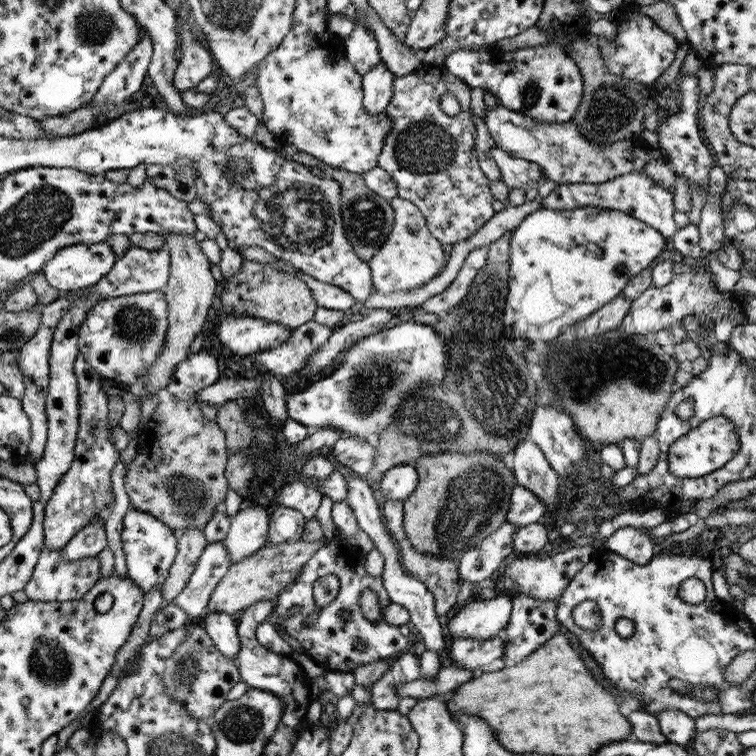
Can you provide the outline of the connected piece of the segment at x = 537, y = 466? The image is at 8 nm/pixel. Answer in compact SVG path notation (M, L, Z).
M529 438L520 441L512 451L512 473L517 485L536 493L545 504L547 512L556 512L558 508L558 474L550 467L540 448Z

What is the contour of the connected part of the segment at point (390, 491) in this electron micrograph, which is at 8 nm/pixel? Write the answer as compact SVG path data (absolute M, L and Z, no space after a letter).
M414 464L399 465L386 471L378 484L382 503L387 500L406 500L417 487L418 474Z

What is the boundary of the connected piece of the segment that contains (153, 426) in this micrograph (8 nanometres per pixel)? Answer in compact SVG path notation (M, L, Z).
M162 389L158 407L137 439L139 446L136 459L130 464L124 482L132 508L155 515L177 533L192 527L203 530L214 511L222 507L229 489L224 476L229 460L224 432L215 421L204 418L198 403L176 401Z

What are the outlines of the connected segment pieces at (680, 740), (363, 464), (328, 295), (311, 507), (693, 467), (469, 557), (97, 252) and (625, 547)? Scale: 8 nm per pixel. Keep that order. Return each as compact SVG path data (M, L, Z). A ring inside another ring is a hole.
M667 708L658 714L661 733L670 743L685 747L688 741L695 736L693 720L681 710Z
M350 433L342 434L340 440L331 447L331 451L338 463L362 477L370 473L376 454L376 449L366 440Z
M298 272L298 277L308 285L320 308L348 312L349 308L355 304L355 298L339 286L320 282L302 272Z
M293 482L281 487L276 494L278 505L300 511L306 520L315 518L323 495L312 486L303 482Z
M712 417L672 444L668 453L668 469L680 480L701 478L722 468L726 462L732 460L738 448L740 448L740 441L738 441L736 427L726 417Z
M505 520L496 530L490 532L478 547L468 550L458 562L460 580L482 582L503 566L504 558L514 550L512 540L518 527L520 526Z
M105 242L97 243L78 243L60 249L50 261L41 269L45 274L46 280L50 286L61 290L64 293L70 293L78 289L88 289L92 285L98 284L103 277L114 268L116 255L112 248Z
M623 526L604 540L602 550L624 555L624 558L644 566L654 556L655 545L647 531L642 528Z

